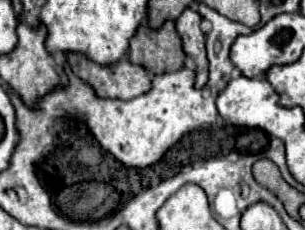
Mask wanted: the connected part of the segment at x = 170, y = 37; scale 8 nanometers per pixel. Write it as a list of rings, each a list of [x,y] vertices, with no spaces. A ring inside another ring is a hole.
[[[166,21],[166,25],[162,25],[158,31],[140,27],[130,39],[128,59],[142,65],[148,73],[152,71],[154,75],[182,69],[186,53],[182,49],[182,41],[174,23]]]

